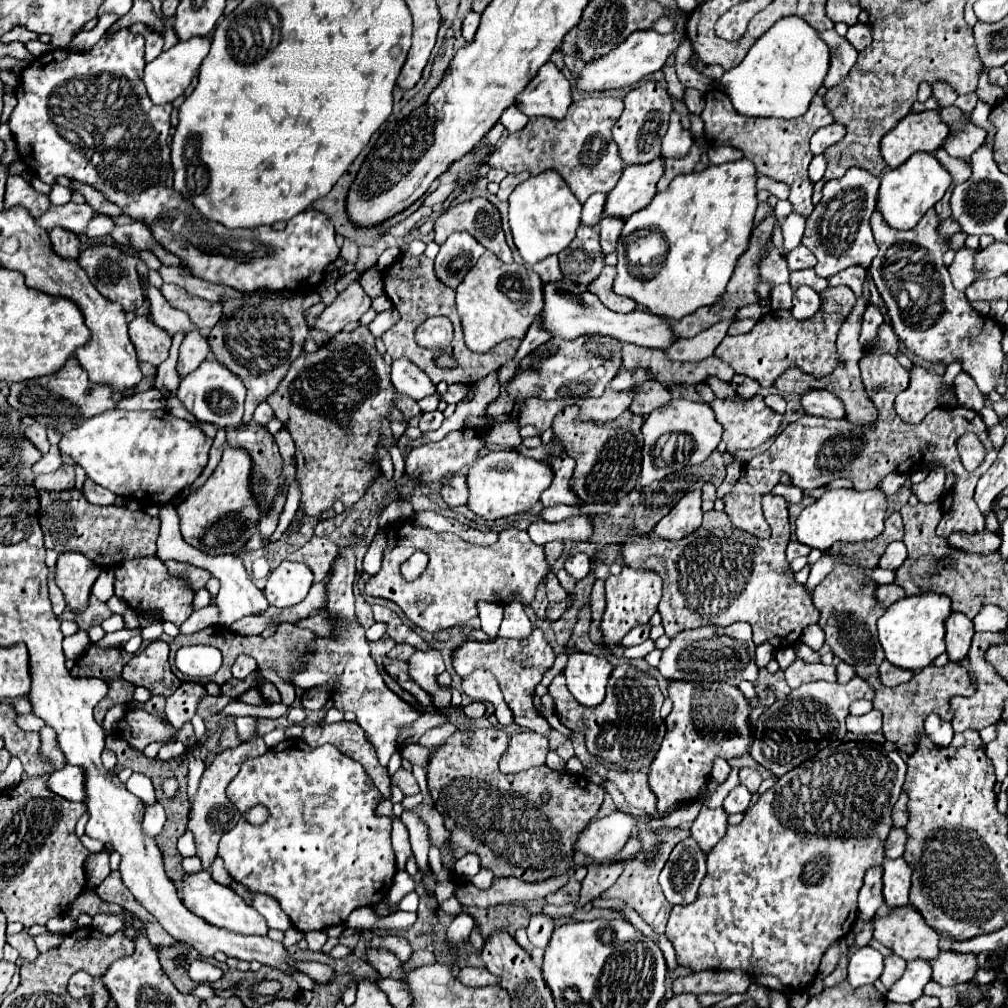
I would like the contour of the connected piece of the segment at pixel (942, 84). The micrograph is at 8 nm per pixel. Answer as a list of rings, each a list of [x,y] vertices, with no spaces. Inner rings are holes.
[[[936,81],[932,83],[932,95],[938,99],[940,107],[948,107],[948,105],[954,105],[958,93],[946,83],[946,81]]]

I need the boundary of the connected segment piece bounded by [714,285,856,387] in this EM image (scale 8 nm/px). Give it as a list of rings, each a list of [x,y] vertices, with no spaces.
[[[844,285],[828,287],[822,291],[822,307],[812,319],[796,321],[790,311],[768,311],[752,327],[752,331],[736,337],[724,337],[722,343],[716,347],[714,355],[726,361],[736,373],[758,379],[762,387],[772,385],[776,377],[790,365],[796,365],[816,377],[824,377],[836,367],[836,335],[842,321],[850,315],[854,303],[856,295],[852,293],[852,289]]]

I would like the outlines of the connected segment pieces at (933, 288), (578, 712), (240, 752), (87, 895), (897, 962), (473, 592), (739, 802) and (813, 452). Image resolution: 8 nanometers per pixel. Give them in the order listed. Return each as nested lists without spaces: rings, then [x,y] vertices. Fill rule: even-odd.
[[[876,209],[872,215],[872,231],[880,251],[870,265],[870,273],[886,303],[894,331],[904,345],[928,361],[944,361],[948,365],[954,359],[960,359],[962,369],[974,377],[978,389],[986,395],[996,391],[1002,377],[1004,331],[994,319],[982,319],[982,315],[968,305],[966,295],[952,287],[948,269],[942,261],[942,255],[948,249],[946,239],[938,237],[936,227],[938,217],[934,209],[908,231],[890,227]],[[914,285],[920,287],[918,299],[912,299],[908,291]]]
[[[618,665],[614,667],[614,673],[608,683],[606,699],[598,707],[584,707],[580,705],[566,687],[564,675],[556,675],[554,681],[548,687],[548,695],[556,703],[556,715],[560,721],[570,729],[578,731],[586,737],[586,747],[592,755],[602,757],[608,763],[618,765],[620,769],[628,771],[648,771],[660,743],[666,735],[664,719],[660,717],[660,707],[664,701],[662,691],[658,689],[658,683],[648,673],[630,667],[630,665]]]
[[[256,739],[252,743],[240,743],[238,747],[220,751],[214,757],[214,761],[206,767],[206,771],[202,775],[202,781],[200,781],[200,787],[198,787],[198,793],[196,793],[196,799],[194,799],[194,805],[190,809],[190,819],[188,819],[188,829],[196,837],[196,849],[198,849],[198,857],[202,859],[204,869],[208,869],[212,865],[212,861],[214,861],[214,857],[218,853],[218,841],[220,841],[220,837],[240,821],[240,811],[236,811],[236,807],[226,797],[228,783],[236,777],[236,773],[240,771],[240,765],[246,759],[260,757],[266,751],[268,751],[268,747],[266,747],[264,739]]]
[[[86,889],[84,893],[80,893],[80,897],[70,905],[70,917],[76,921],[82,913],[88,915],[96,915],[96,913],[106,913],[106,915],[124,915],[124,907],[116,905],[116,903],[108,903],[102,901],[96,893],[96,889]]]
[[[890,955],[884,959],[884,973],[880,975],[880,981],[886,985],[886,987],[892,987],[904,973],[906,969],[906,961],[902,957],[896,957],[896,955]]]
[[[410,519],[388,523],[386,537],[388,545],[384,549],[382,569],[366,583],[366,591],[368,595],[398,603],[406,617],[428,633],[466,625],[470,619],[476,619],[478,601],[498,605],[518,601],[528,607],[536,599],[538,583],[550,571],[544,547],[536,545],[524,529],[516,527],[502,529],[498,541],[488,547],[468,543],[454,533],[432,533],[428,529],[420,529]],[[414,551],[424,551],[430,561],[418,579],[406,581],[400,575],[400,563],[404,563]]]
[[[738,785],[728,793],[722,807],[726,813],[744,813],[748,809],[750,801],[752,801],[752,793],[748,793],[748,789],[744,785]]]
[[[866,351],[864,357],[860,359],[860,371],[862,371],[864,389],[878,409],[876,421],[870,427],[856,425],[856,441],[852,437],[854,425],[848,419],[802,415],[794,423],[786,425],[786,429],[774,439],[772,447],[764,455],[756,455],[748,461],[748,465],[744,465],[738,483],[724,497],[726,513],[730,515],[732,523],[738,525],[738,529],[744,529],[746,533],[752,533],[756,537],[768,537],[768,523],[764,519],[760,501],[780,481],[782,473],[790,473],[792,485],[804,491],[810,491],[814,487],[824,487],[826,483],[838,477],[850,479],[856,489],[864,491],[864,489],[876,489],[880,481],[890,473],[902,473],[902,471],[910,473],[926,467],[940,467],[946,473],[947,494],[942,495],[944,512],[936,533],[940,537],[948,537],[952,531],[976,533],[984,529],[984,515],[980,515],[980,509],[974,501],[974,487],[978,479],[988,471],[988,467],[996,461],[998,451],[994,451],[988,439],[988,429],[982,417],[966,407],[940,407],[928,413],[920,425],[908,425],[900,421],[900,417],[896,417],[894,399],[900,391],[908,387],[910,371],[904,369],[894,355],[884,351],[882,353]],[[966,431],[976,433],[982,445],[988,443],[988,447],[984,447],[986,449],[984,461],[972,473],[964,469],[960,455],[956,451],[956,441]],[[928,451],[934,451],[934,459],[920,459]]]

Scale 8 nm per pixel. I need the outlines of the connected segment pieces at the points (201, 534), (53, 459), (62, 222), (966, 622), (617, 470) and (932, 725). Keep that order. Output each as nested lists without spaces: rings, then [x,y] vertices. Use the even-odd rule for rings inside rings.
[[[226,447],[222,461],[210,479],[196,493],[190,493],[186,501],[178,505],[180,531],[186,543],[204,551],[206,555],[226,555],[236,553],[244,547],[248,537],[256,533],[260,521],[260,505],[250,489],[252,457],[248,451],[238,447]]]
[[[50,451],[50,453],[42,455],[42,459],[40,459],[40,461],[36,461],[36,463],[32,465],[32,471],[34,471],[34,475],[50,473],[50,471],[54,471],[54,469],[56,469],[56,467],[60,467],[60,465],[62,465],[60,455],[58,455],[56,451]]]
[[[66,203],[60,207],[50,207],[48,213],[44,213],[38,221],[40,227],[44,227],[46,231],[50,231],[52,227],[64,227],[76,235],[82,235],[88,227],[88,223],[92,221],[92,217],[96,215],[96,211],[88,205],[88,203]]]
[[[952,613],[946,621],[946,653],[950,661],[960,663],[968,657],[970,645],[974,637],[974,623],[962,615],[962,613]]]
[[[568,405],[556,415],[552,423],[552,431],[564,443],[566,453],[576,459],[572,489],[584,503],[614,503],[630,493],[640,481],[644,415],[636,415],[626,409],[612,423],[594,423],[580,421],[578,413],[578,405]]]
[[[930,715],[926,719],[926,735],[936,743],[936,745],[950,745],[952,737],[954,737],[954,731],[952,731],[952,725],[942,721],[938,715]]]

